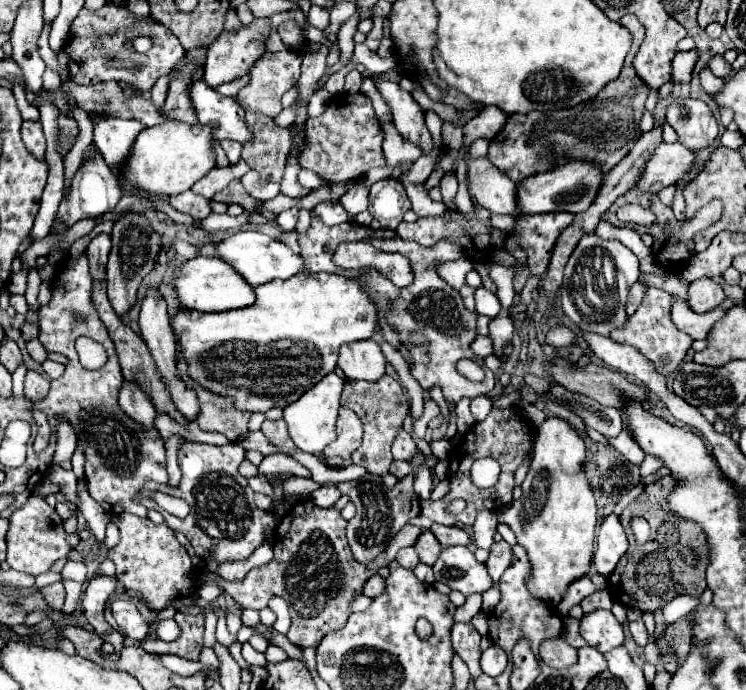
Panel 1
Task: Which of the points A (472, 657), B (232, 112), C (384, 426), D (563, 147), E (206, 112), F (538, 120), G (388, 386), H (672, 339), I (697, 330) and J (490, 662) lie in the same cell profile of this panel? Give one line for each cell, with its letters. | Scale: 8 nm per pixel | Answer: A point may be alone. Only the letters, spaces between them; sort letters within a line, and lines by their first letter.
A
B E
C G
D F
H
I
J

